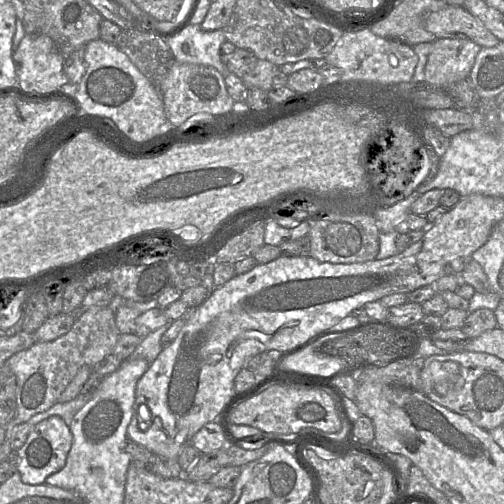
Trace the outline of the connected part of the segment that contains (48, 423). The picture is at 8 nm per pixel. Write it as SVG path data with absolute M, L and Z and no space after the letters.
M50 416L33 426L25 443L16 452L19 457L17 472L22 482L29 485L43 484L48 476L60 471L66 464L72 442L69 425L60 416Z

